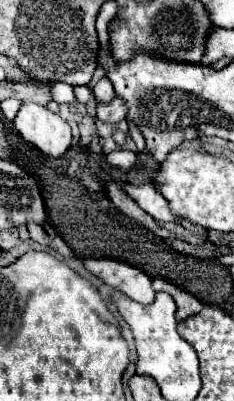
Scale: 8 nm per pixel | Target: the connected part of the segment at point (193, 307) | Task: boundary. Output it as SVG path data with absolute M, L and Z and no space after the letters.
M156 277L152 285L154 285L156 291L168 293L168 295L176 301L176 305L178 305L178 311L176 311L178 321L184 321L184 319L188 319L188 317L192 317L192 315L198 315L198 313L202 311L202 303L200 303L194 295L182 291L180 287L176 287L176 285L172 285L172 283L160 279L160 277Z

